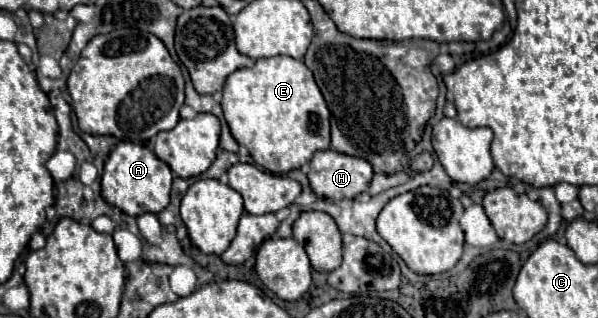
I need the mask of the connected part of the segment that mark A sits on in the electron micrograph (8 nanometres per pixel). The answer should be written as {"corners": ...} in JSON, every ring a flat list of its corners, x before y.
{"corners":[[121,141,105,161,105,171,101,177,101,195,109,205,119,207,127,215,139,217,143,213,159,213,169,205,171,181,171,169,153,151,149,151,145,145]]}

